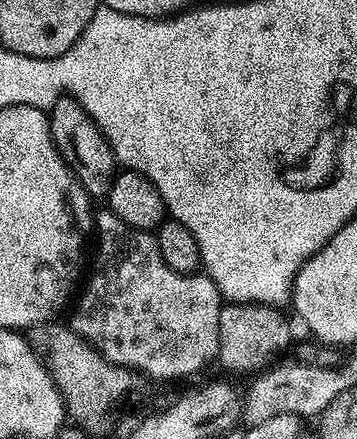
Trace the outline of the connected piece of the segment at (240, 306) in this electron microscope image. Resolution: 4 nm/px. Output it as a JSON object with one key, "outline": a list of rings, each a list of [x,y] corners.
{"outline":[[[235,301],[222,304],[219,311],[219,347],[216,360],[221,361],[225,369],[233,373],[247,373],[251,369],[260,370],[268,366],[272,357],[277,357],[293,341],[293,325],[281,314],[282,310],[275,305],[264,305],[255,301]]]}

